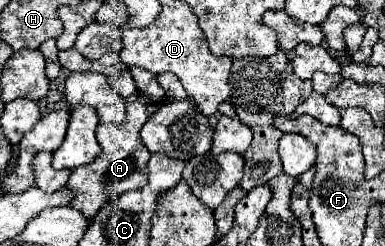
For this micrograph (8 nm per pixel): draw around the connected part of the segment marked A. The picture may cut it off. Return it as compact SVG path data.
M138 91L126 99L126 119L122 125L98 125L96 139L102 147L102 153L94 159L92 165L84 165L72 171L68 187L74 191L74 201L70 207L82 211L84 217L92 219L104 201L114 199L116 195L122 195L130 189L142 189L148 183L146 163L150 159L150 151L140 139L140 129L150 119L150 115L158 111L160 105L160 101L154 101L152 97Z

